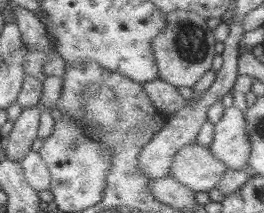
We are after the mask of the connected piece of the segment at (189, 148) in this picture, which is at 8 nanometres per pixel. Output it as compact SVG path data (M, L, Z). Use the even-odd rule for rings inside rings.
M194 142L186 144L175 155L169 176L195 192L209 192L216 188L228 169L207 147Z

